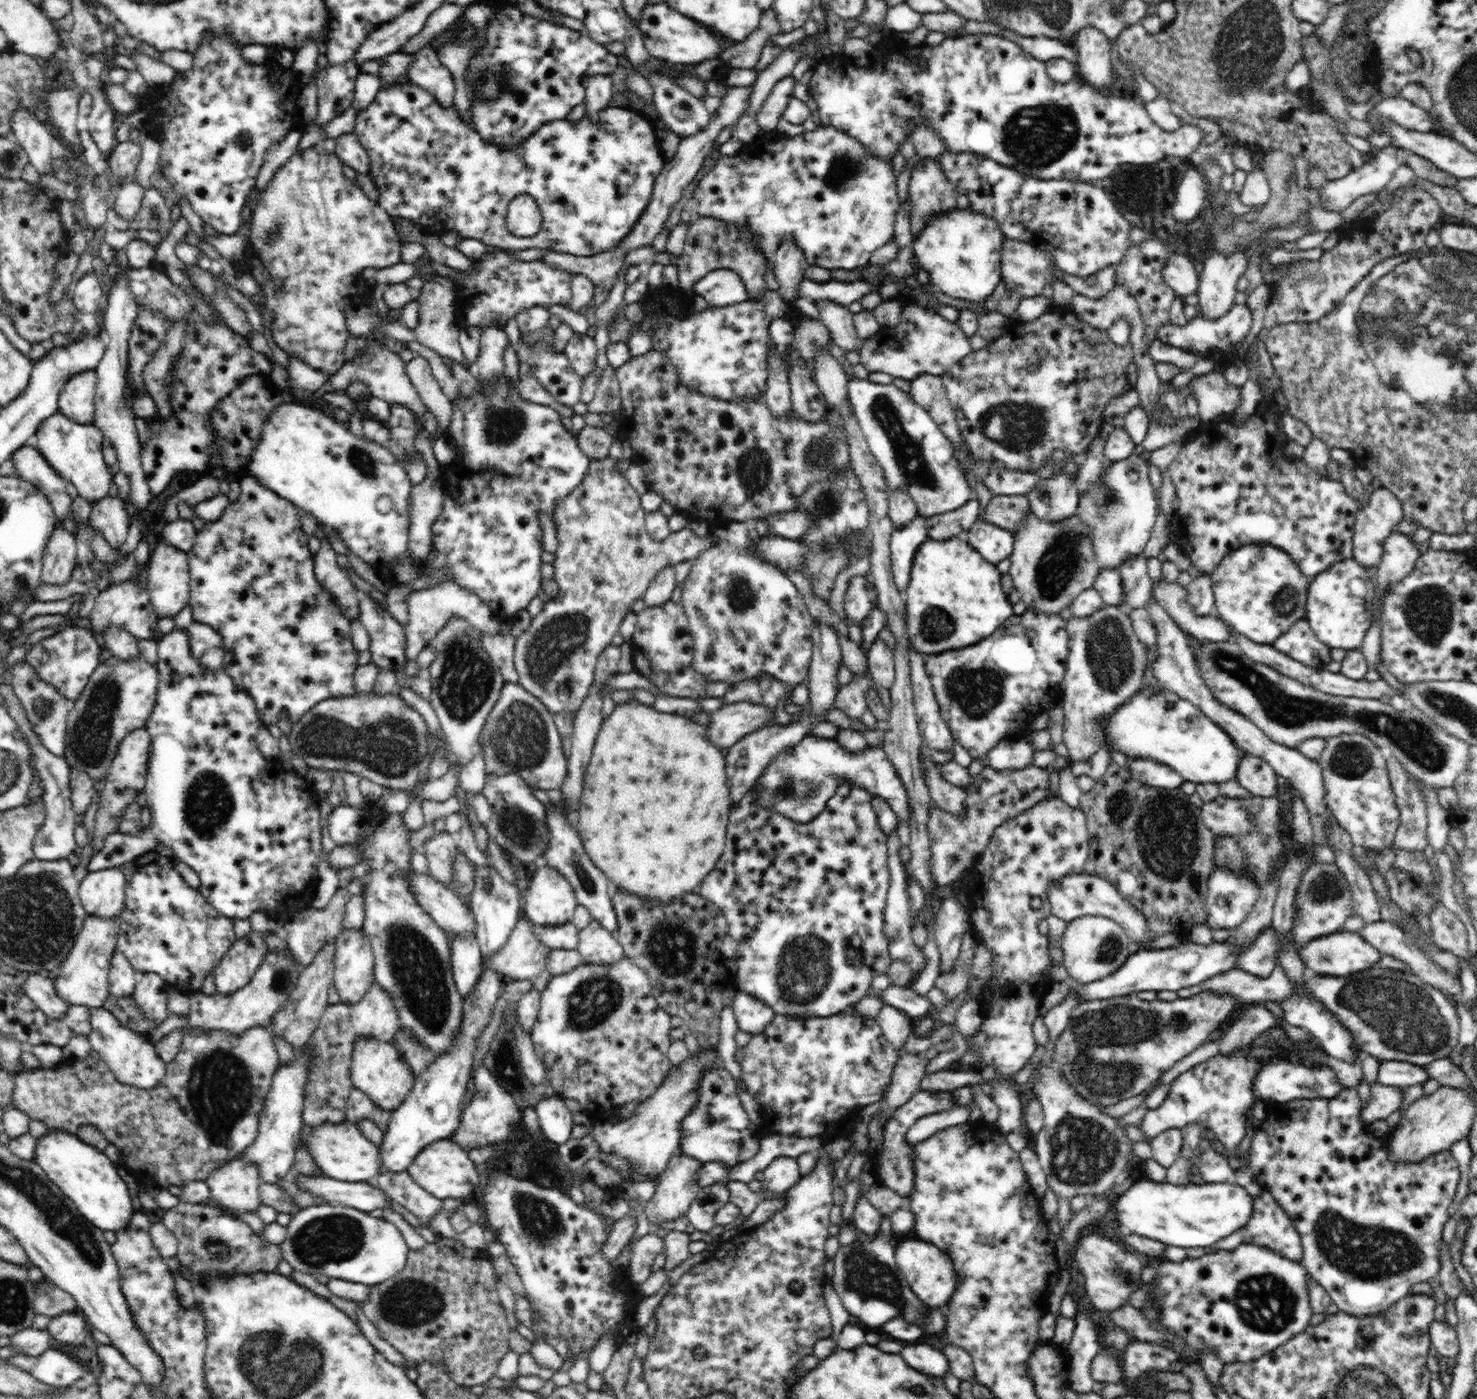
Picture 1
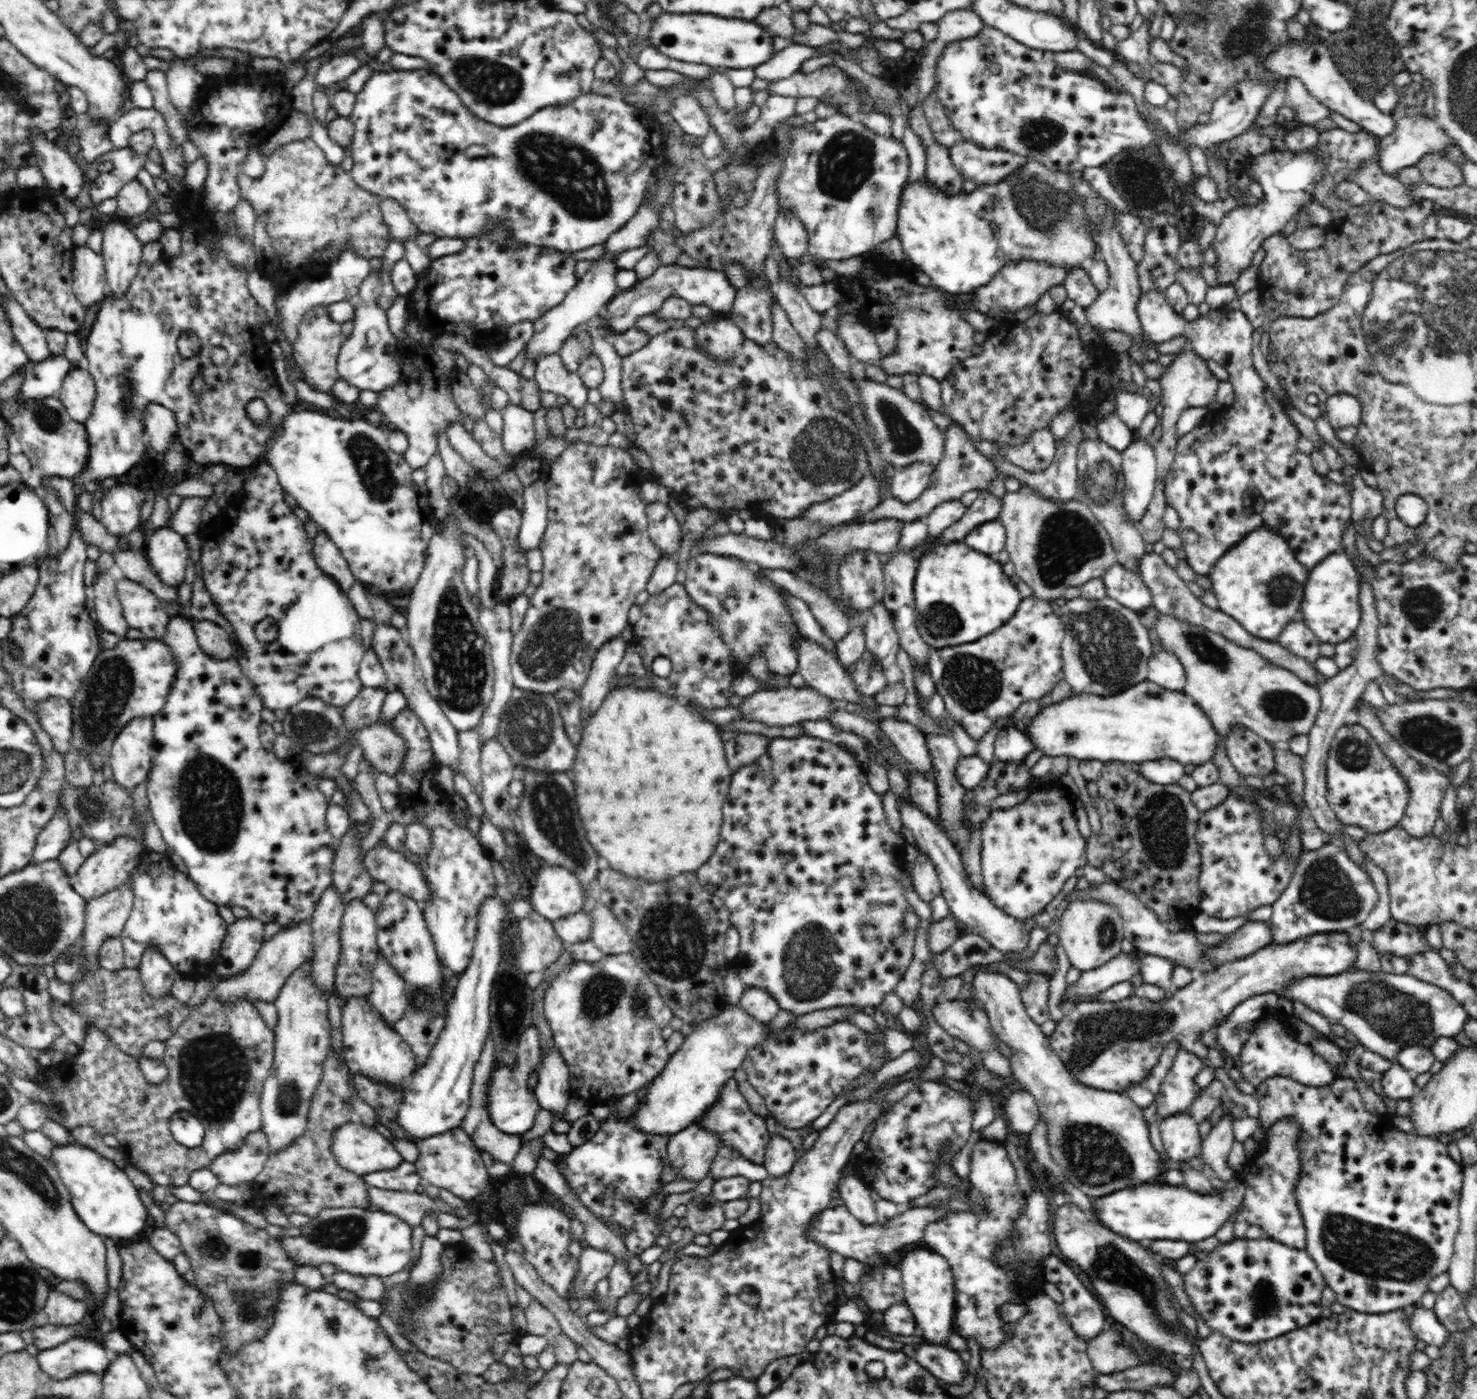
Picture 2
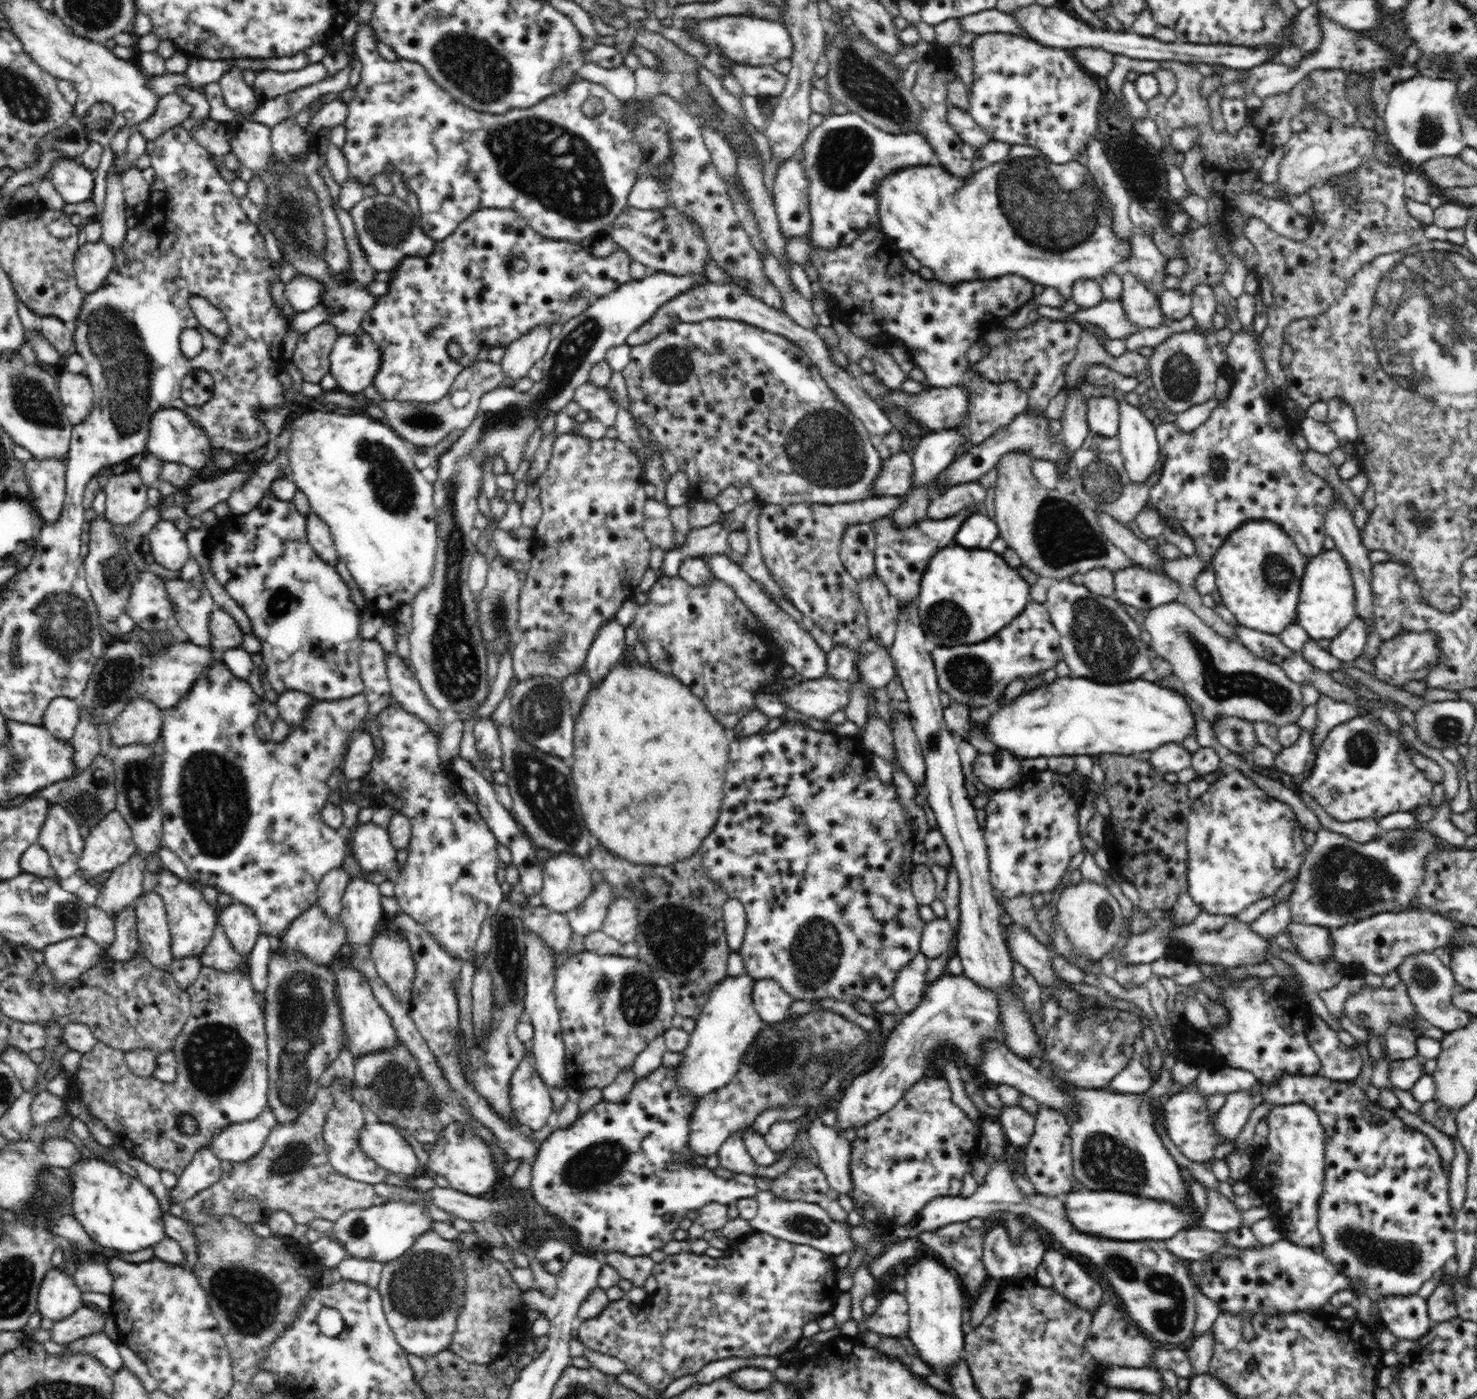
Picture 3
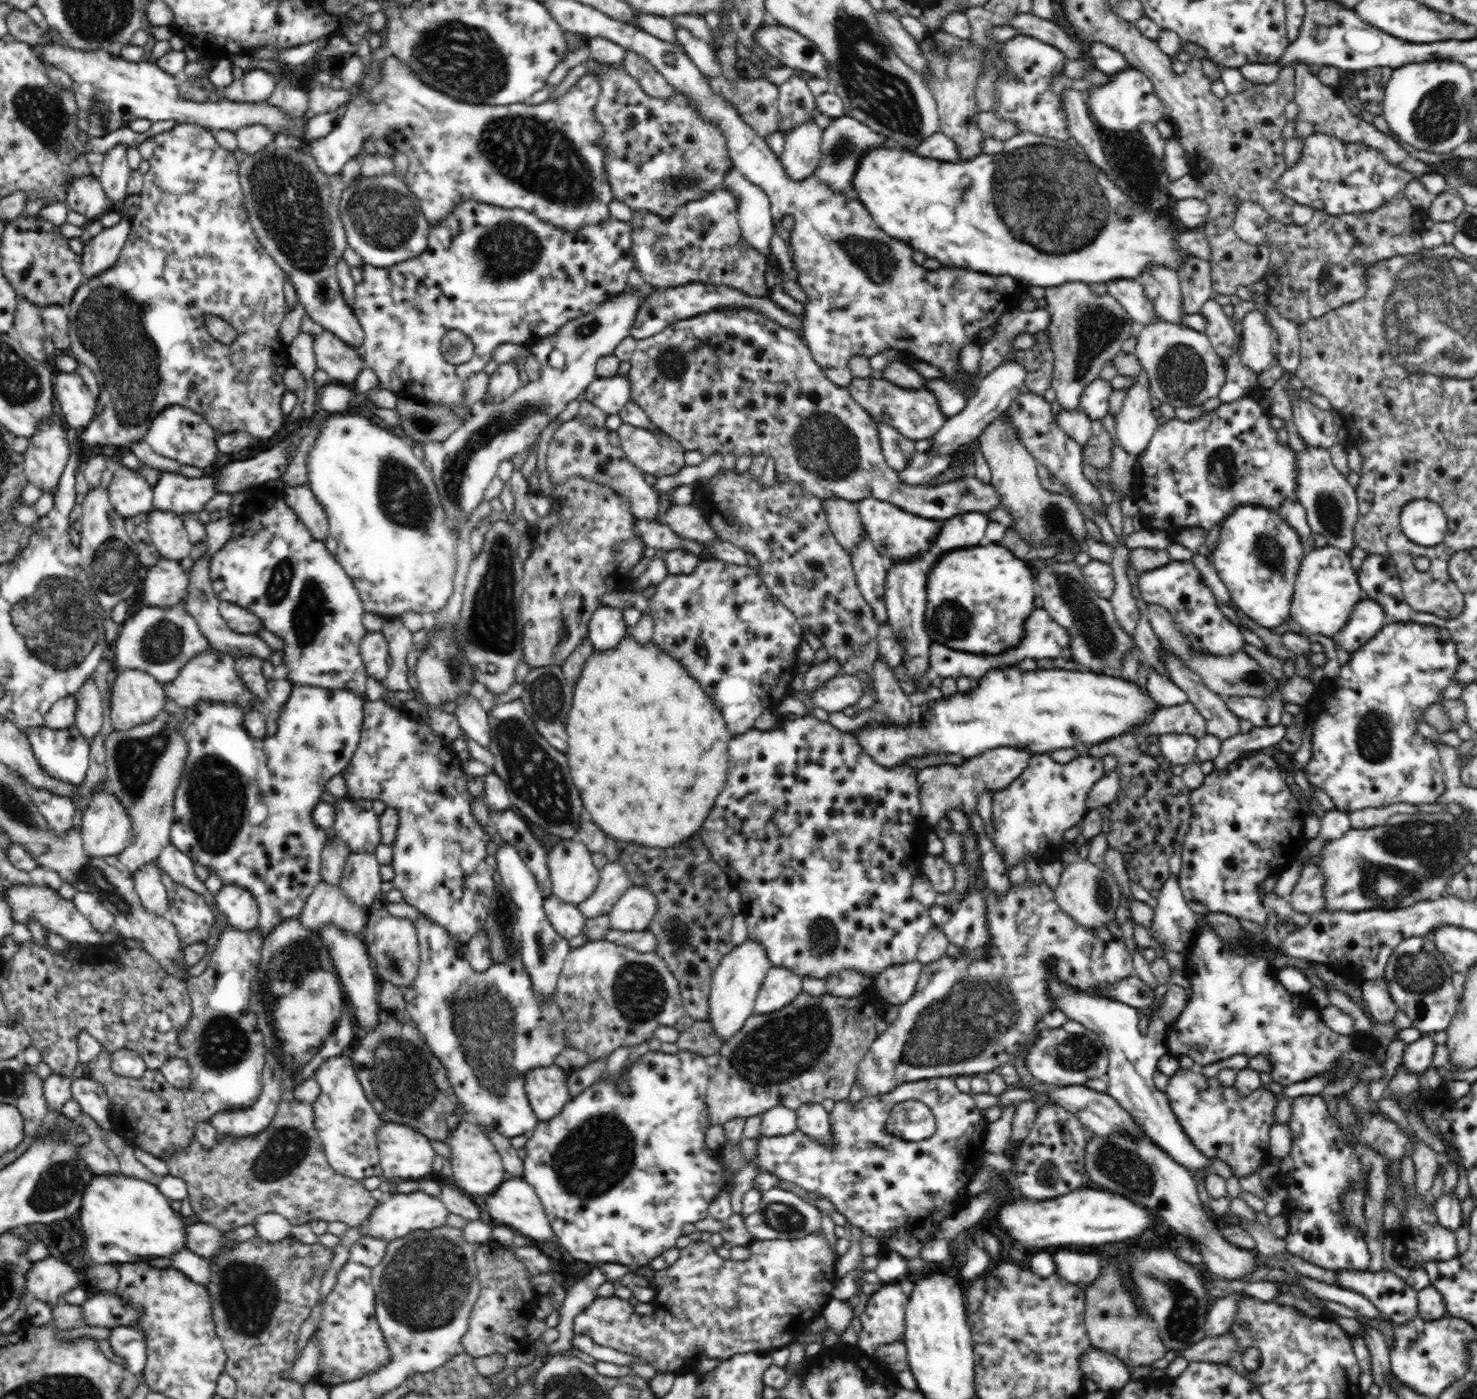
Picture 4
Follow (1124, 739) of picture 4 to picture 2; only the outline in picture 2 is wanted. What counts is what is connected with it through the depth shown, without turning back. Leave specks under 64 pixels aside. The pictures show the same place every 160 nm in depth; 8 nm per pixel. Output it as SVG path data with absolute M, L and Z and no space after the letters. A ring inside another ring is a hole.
M1106 761L1095 782L1098 785L1095 808L1100 815L1101 830L1099 834L1092 832L1087 838L1087 862L1102 868L1111 881L1136 894L1164 924L1169 920L1186 922L1186 918L1191 919L1194 914L1200 913L1198 876L1202 859L1196 830L1201 813L1193 804L1190 792L1177 783L1154 784L1120 761Z

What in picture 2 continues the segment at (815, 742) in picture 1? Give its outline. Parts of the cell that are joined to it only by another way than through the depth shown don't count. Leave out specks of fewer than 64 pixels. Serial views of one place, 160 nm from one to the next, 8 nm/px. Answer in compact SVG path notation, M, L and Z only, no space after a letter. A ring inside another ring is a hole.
M898 801L898 810L901 816L903 826L912 830L913 836L917 841L918 850L930 857L930 861L936 867L939 881L941 882L941 895L946 899L949 911L953 917L965 926L968 933L974 933L985 938L994 948L1002 952L1015 952L1020 954L1026 950L1028 940L1030 940L1031 930L1037 926L1035 916L1030 916L1026 920L1018 920L1004 910L1000 910L992 904L992 901L982 891L976 889L970 883L962 861L958 848L954 846L950 836L944 828L932 820L925 812L922 812L916 805L910 801Z

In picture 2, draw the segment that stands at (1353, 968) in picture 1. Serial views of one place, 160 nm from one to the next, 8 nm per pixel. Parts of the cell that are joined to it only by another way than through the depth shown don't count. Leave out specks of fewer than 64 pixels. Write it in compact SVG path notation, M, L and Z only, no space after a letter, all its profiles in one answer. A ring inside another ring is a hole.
M1348 933L1310 934L1306 938L1298 938L1288 944L1271 943L1250 956L1222 964L1212 971L1197 974L1190 984L1174 990L1171 998L1160 1002L1152 1002L1142 994L1128 997L1121 1002L1082 1001L1057 1024L1049 1037L1050 1047L1062 1059L1064 1067L1078 1083L1098 1091L1125 1094L1136 1084L1144 1083L1158 1063L1158 1058L1164 1053L1167 1043L1178 1041L1181 1050L1186 1050L1202 1059L1203 1066L1206 1066L1209 1048L1202 1043L1203 1032L1214 1032L1230 1017L1238 1004L1245 1002L1250 996L1267 992L1275 992L1279 997L1283 997L1285 986L1290 981L1305 976L1342 974L1354 968L1357 956L1358 949L1352 946Z

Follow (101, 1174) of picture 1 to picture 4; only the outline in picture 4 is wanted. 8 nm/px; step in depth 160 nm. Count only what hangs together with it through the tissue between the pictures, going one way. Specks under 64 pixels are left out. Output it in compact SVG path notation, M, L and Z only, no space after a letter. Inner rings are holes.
M122 1172L117 1175L95 1175L92 1180L85 1186L82 1193L81 1207L79 1208L80 1222L84 1234L86 1234L86 1248L88 1254L90 1254L91 1262L98 1264L110 1264L110 1263L138 1263L142 1261L150 1262L154 1258L168 1257L175 1253L178 1249L184 1249L185 1246L185 1228L188 1224L188 1220L180 1213L176 1213L172 1207L170 1207L171 1200L164 1196L159 1191L157 1185L150 1184L148 1181L140 1180L131 1176L126 1176Z

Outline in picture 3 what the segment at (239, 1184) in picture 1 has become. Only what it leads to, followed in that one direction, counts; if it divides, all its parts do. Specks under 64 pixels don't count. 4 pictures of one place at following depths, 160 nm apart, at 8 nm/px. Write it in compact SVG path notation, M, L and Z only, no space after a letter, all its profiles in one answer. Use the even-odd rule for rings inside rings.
M268 1104L258 1118L228 1124L228 1128L222 1128L211 1141L212 1151L220 1161L246 1162L262 1151L270 1130L276 1124L274 1113Z

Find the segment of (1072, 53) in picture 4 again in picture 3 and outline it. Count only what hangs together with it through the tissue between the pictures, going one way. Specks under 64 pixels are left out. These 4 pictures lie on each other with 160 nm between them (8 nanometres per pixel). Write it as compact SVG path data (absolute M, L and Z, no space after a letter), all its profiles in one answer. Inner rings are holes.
M996 8L963 16L959 21L963 32L972 32L975 35L1014 33L1027 38L1025 32L1023 32L1023 28L1017 25L1015 18Z

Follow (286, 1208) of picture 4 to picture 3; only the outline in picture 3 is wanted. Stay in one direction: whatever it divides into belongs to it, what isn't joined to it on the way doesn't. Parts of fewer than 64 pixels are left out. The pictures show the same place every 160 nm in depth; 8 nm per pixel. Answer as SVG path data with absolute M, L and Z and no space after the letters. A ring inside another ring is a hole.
M330 1087L318 1088L314 1100L303 1112L302 1116L294 1122L286 1124L276 1124L262 1148L262 1151L246 1162L232 1162L231 1173L225 1173L222 1170L220 1180L212 1184L210 1188L200 1190L196 1196L182 1202L185 1216L196 1224L209 1223L210 1221L220 1219L224 1215L236 1217L249 1225L254 1222L266 1223L268 1218L276 1211L286 1211L290 1213L292 1219L297 1224L308 1224L315 1218L324 1218L334 1222L341 1214L352 1209L370 1208L374 1200L374 1185L352 1180L343 1174L334 1170L332 1163L328 1160L328 1154L323 1140L324 1122L326 1114L334 1108L334 1097ZM210 1200L212 1205L204 1211L202 1202Z

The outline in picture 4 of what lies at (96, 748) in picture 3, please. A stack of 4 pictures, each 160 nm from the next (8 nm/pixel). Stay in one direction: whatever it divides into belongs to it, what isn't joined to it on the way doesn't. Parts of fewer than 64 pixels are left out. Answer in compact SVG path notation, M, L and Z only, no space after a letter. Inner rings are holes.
M92 676L82 684L82 688L74 695L77 700L75 712L75 725L82 736L90 743L90 740L102 730L102 697L98 686Z

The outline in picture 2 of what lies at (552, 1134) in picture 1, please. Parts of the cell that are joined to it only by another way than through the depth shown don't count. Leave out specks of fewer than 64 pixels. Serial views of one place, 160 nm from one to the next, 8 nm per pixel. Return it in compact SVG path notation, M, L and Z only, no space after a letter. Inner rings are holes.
M554 1048L545 1054L537 1068L539 1078L535 1095L541 1108L554 1112L555 1120L563 1120L562 1112L573 1095L568 1065Z

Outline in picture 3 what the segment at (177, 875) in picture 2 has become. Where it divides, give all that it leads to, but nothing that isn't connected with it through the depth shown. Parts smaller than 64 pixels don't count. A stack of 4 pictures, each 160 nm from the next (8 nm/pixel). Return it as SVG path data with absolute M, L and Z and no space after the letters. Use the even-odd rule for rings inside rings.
M146 870L142 881L143 894L155 892L162 897L167 910L169 931L171 932L171 953L174 959L200 956L210 944L216 928L216 913L206 902L198 885L174 875L169 870L150 872ZM129 905L114 918L114 942L105 951L114 961L128 962L138 955L139 938L137 937L135 914L134 905Z

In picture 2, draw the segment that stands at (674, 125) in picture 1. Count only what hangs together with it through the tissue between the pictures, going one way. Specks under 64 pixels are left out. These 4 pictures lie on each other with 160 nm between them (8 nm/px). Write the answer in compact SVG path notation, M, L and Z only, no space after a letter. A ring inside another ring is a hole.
M678 95L672 100L672 110L669 115L686 134L692 136L704 137L711 127L706 110L692 95Z

